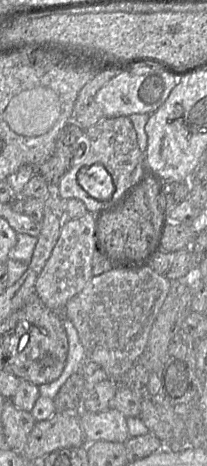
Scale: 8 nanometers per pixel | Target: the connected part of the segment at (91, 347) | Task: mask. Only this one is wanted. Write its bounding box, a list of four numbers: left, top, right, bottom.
[64,264,171,378]

